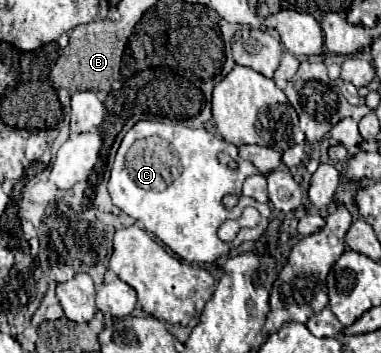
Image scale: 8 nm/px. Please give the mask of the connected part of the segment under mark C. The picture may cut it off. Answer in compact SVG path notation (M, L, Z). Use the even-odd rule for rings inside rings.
M218 73L200 85L205 96L202 109L196 117L182 121L186 125L170 119L138 121L124 135L108 181L108 191L116 207L120 207L126 215L134 217L136 221L140 221L140 225L148 233L152 233L164 245L168 245L180 259L198 265L212 263L224 253L238 247L240 243L258 239L266 231L270 217L270 209L266 203L258 203L242 195L244 179L248 175L258 173L258 169L250 161L238 157L236 145L224 141L222 137L216 137L206 129L190 129L190 127L202 127L212 117L210 103L206 101L210 102L215 85L223 79L222 74ZM220 151L228 153L236 161L236 169L222 165L218 161ZM226 195L238 195L240 197L238 205L226 209L222 205L222 199ZM248 205L260 211L260 223L252 229L240 229L232 243L224 243L222 239L218 239L216 235L218 227L228 219L240 219L242 211Z

